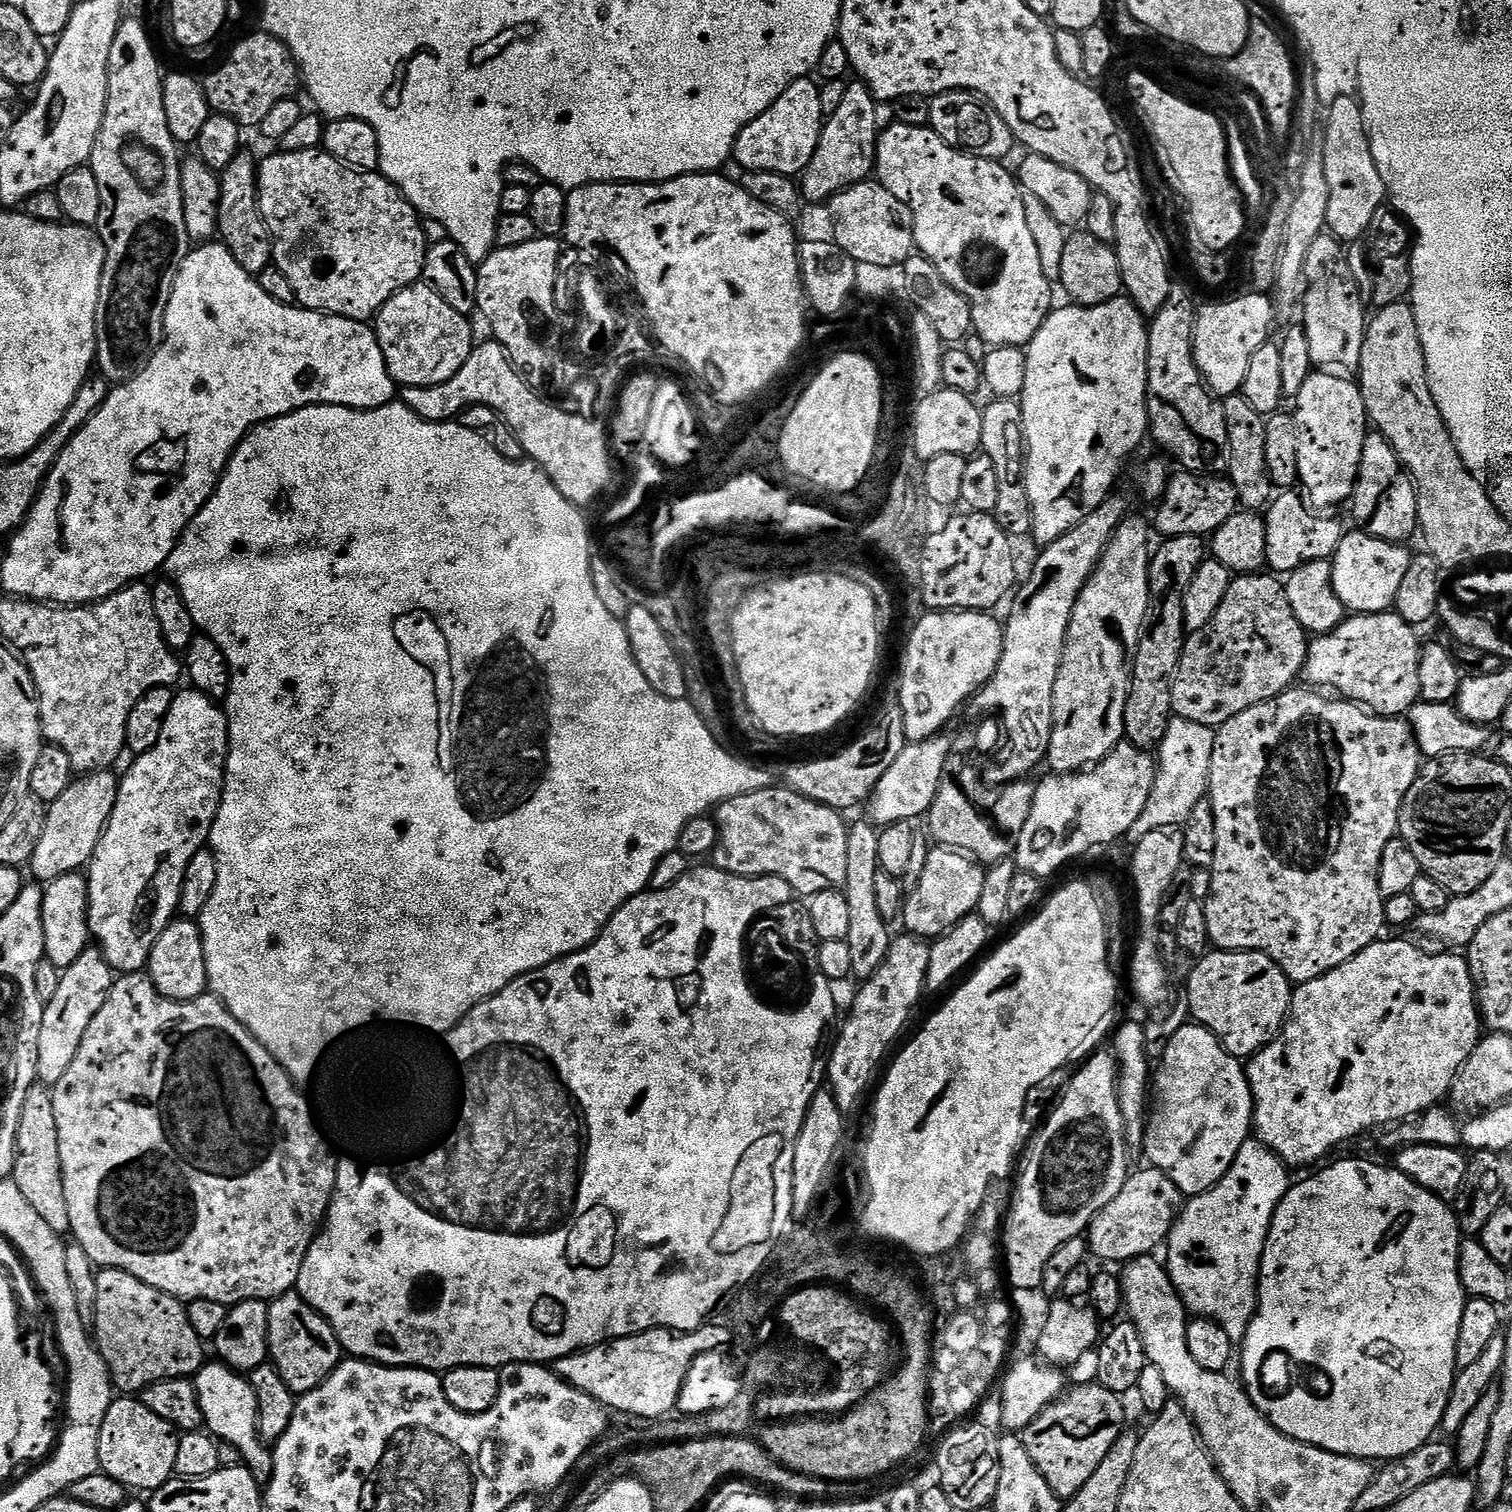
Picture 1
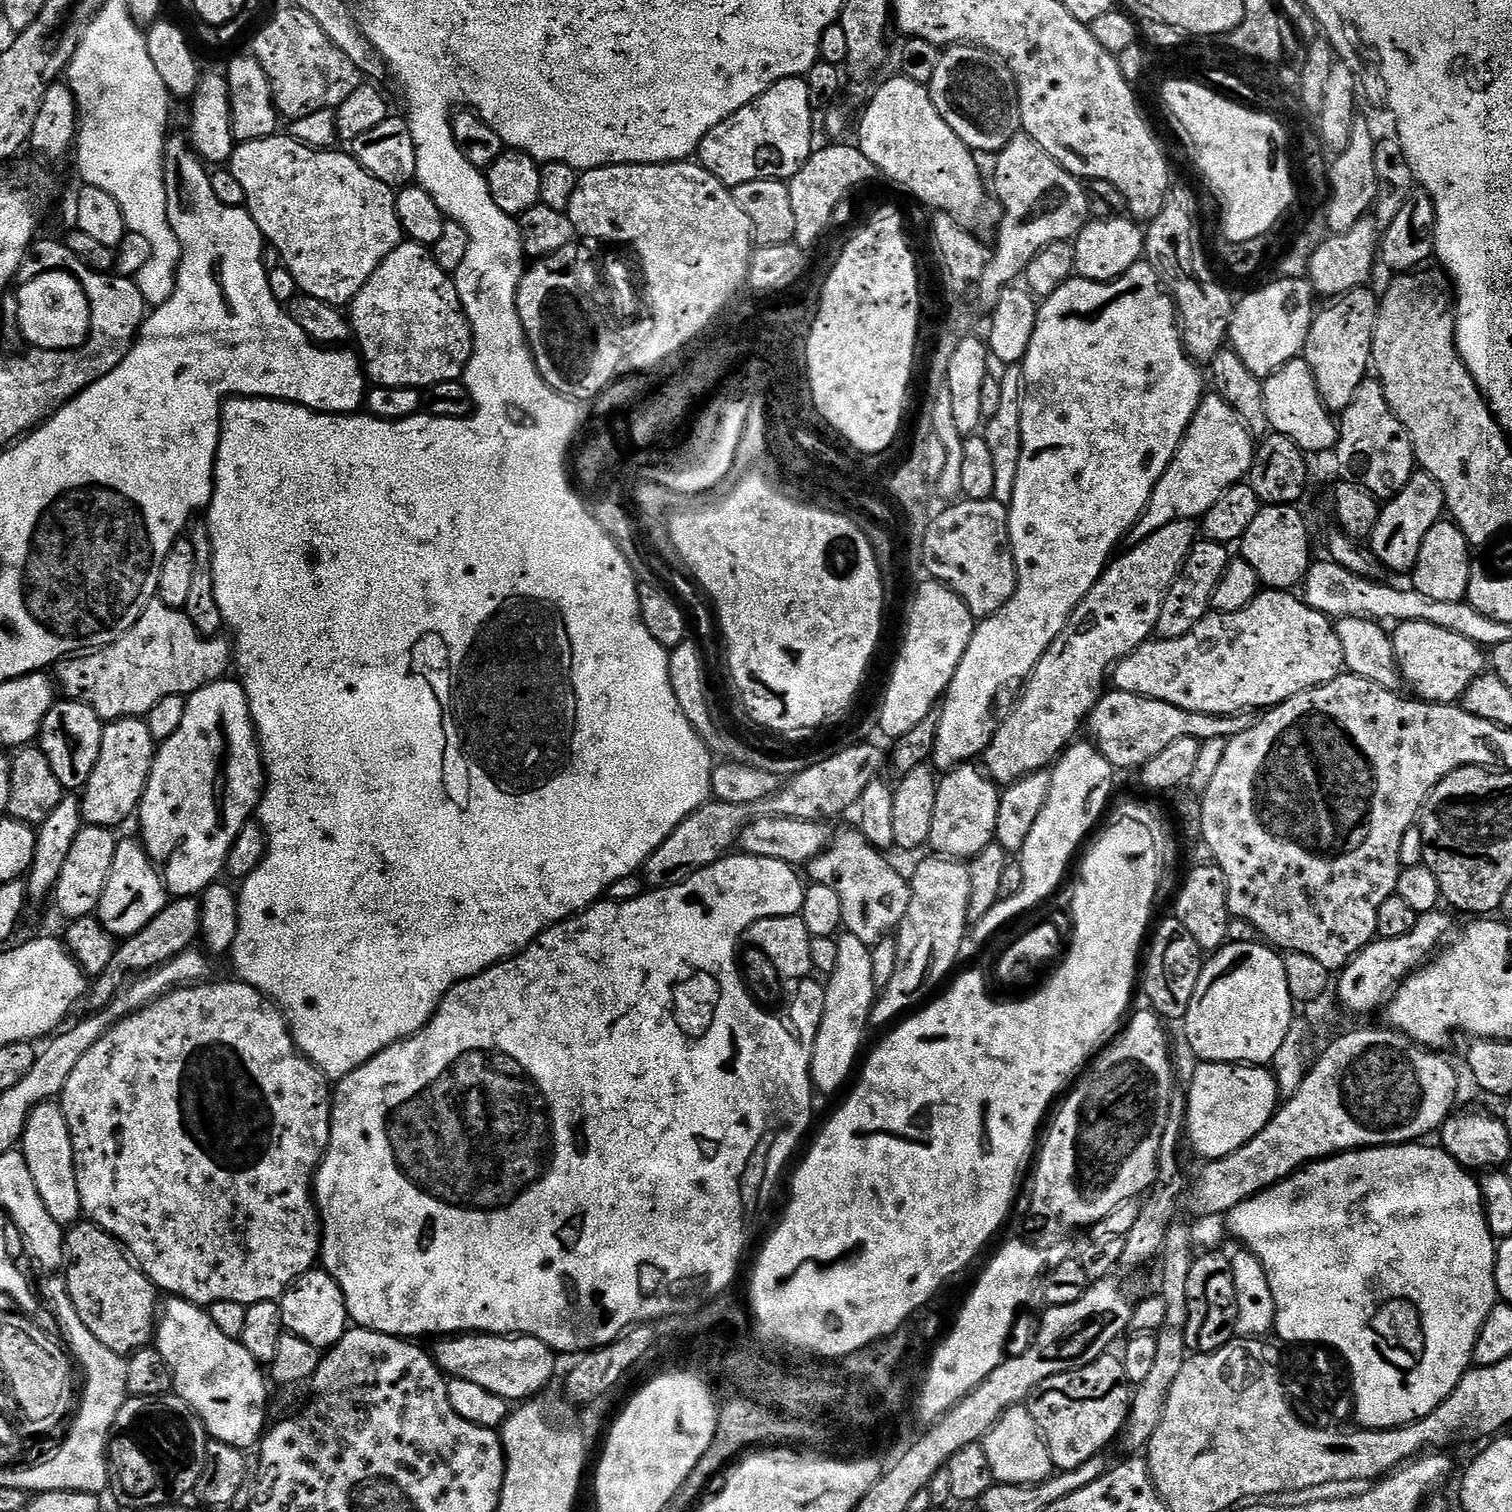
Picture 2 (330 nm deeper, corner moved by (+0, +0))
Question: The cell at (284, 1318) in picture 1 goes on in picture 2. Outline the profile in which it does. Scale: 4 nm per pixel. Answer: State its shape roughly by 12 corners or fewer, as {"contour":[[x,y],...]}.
{"contour":[[313,1266],[278,1303],[284,1331],[321,1350],[350,1327],[346,1298]]}

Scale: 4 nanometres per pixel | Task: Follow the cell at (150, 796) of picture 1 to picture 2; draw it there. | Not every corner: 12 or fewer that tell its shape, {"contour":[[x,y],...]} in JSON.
{"contour":[[239,679],[187,697],[139,839],[176,898],[221,879],[264,797]]}

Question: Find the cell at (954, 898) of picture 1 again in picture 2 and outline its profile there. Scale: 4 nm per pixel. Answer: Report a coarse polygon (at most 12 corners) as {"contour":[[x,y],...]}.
{"contour":[[979,767],[939,777],[927,843],[968,862],[995,841],[1001,789]]}

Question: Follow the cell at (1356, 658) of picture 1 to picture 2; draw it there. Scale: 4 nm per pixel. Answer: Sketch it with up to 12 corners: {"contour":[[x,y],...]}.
{"contour":[[1430,622],[1395,625],[1405,685],[1456,704],[1486,672],[1481,645]]}

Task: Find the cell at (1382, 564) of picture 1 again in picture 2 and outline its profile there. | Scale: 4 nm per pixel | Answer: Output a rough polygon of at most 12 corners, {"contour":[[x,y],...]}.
{"contour":[[1423,470],[1380,509],[1370,552],[1411,573],[1422,538],[1445,515]]}

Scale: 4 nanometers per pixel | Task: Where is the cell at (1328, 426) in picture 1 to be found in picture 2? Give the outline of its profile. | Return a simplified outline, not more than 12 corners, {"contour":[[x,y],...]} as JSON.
{"contour":[[1377,293],[1315,313],[1302,359],[1343,414],[1369,375]]}

